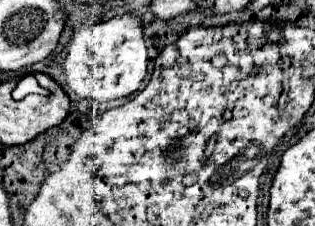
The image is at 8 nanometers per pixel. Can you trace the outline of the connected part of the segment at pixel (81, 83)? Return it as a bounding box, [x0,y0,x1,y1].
[68,16,148,102]

